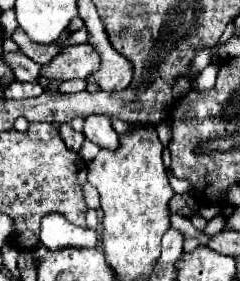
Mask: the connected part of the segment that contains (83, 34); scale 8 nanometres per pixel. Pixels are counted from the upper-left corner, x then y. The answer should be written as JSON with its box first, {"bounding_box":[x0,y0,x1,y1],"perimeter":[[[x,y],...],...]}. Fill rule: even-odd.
{"bounding_box":[60,27,88,50],"perimeter":[[[85,27],[70,34],[67,40],[60,44],[60,50],[67,48],[67,46],[73,46],[77,44],[86,43],[88,40],[88,34]]]}

